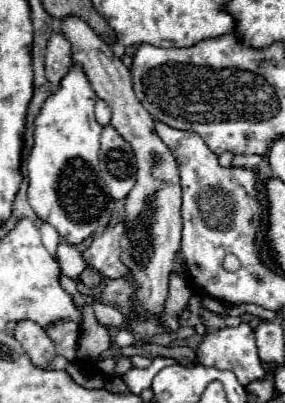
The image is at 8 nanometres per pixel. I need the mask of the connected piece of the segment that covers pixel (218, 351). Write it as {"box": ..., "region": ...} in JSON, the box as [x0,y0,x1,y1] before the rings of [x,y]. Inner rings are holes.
{"box":[197,322,263,386],"region":[[[241,322],[235,328],[209,330],[199,342],[197,362],[201,366],[211,366],[211,368],[233,372],[243,386],[247,386],[247,382],[251,382],[255,378],[263,378],[263,366],[257,358],[257,348],[255,348],[255,332],[247,322]]]}

